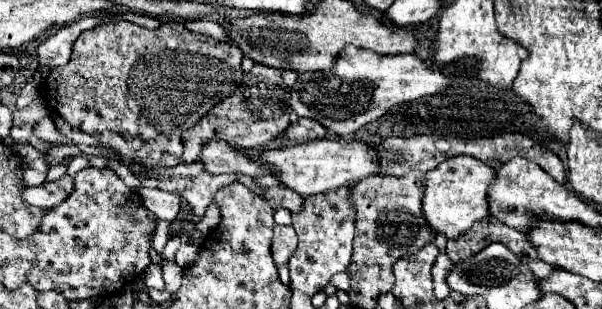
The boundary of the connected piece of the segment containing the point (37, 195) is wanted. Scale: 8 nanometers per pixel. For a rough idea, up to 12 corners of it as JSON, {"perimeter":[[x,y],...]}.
{"perimeter":[[63,175],[21,191],[25,203],[51,209],[73,191],[73,179]]}

